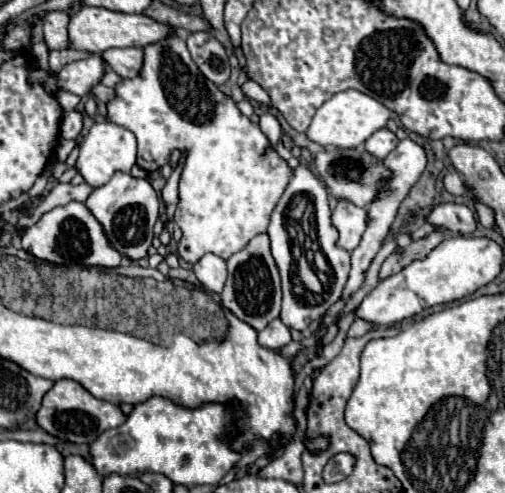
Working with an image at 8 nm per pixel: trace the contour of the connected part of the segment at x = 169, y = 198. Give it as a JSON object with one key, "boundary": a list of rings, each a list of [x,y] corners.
{"boundary":[[[181,153],[178,165],[173,169],[171,176],[166,182],[166,185],[161,193],[162,199],[166,206],[166,221],[169,222],[173,219],[177,203],[179,201],[178,195],[178,182],[181,174],[181,169],[183,168],[183,163],[185,163],[186,153]]]}

